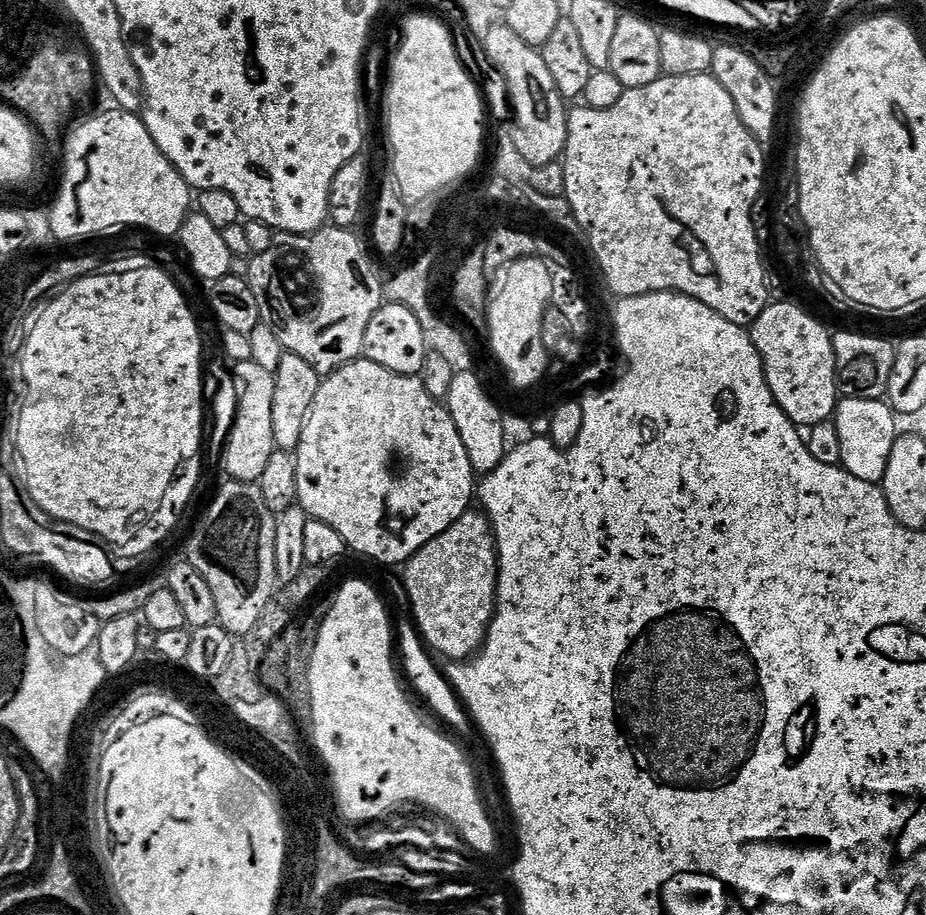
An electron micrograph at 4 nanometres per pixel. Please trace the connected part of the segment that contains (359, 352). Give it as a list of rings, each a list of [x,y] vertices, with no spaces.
[[[335,226],[319,228],[306,236],[281,232],[273,239],[270,250],[247,261],[246,279],[250,290],[254,290],[254,299],[258,301],[261,321],[278,334],[285,352],[298,354],[298,358],[314,366],[314,370],[321,374],[336,372],[343,364],[363,357],[366,326],[370,326],[370,318],[374,318],[381,304],[385,303],[382,279],[368,257],[369,249],[366,244],[364,249],[356,234]]]

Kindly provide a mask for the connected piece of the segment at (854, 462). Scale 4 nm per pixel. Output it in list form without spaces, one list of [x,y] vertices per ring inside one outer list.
[[[845,396],[837,403],[834,423],[838,432],[838,441],[841,447],[840,464],[845,472],[854,478],[862,478],[862,482],[880,484],[886,474],[886,462],[890,460],[890,450],[894,448],[894,442],[898,435],[896,429],[898,416],[892,411],[892,407],[884,400],[867,400],[866,398],[854,398]]]

